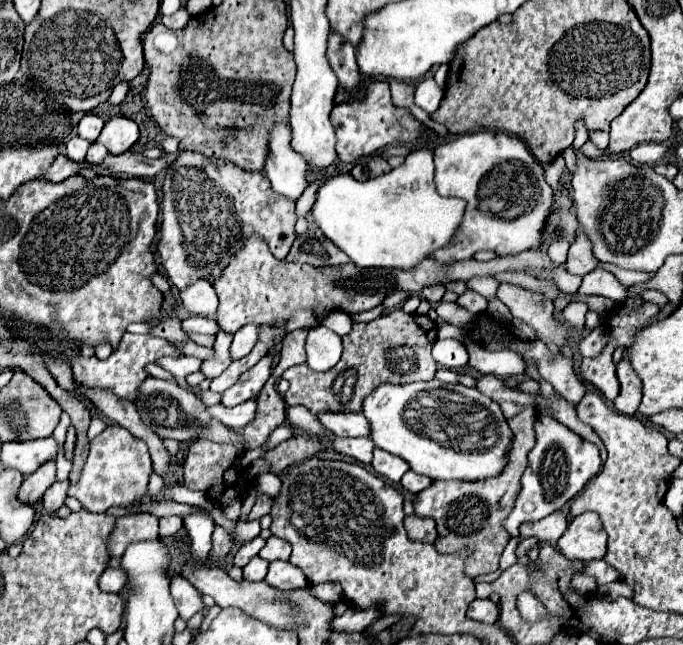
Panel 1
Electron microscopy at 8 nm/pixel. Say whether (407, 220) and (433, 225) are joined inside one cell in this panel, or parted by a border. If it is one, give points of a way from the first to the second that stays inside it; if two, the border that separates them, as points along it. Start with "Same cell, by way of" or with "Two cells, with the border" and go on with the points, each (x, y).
Same cell, by way of (420, 220)

